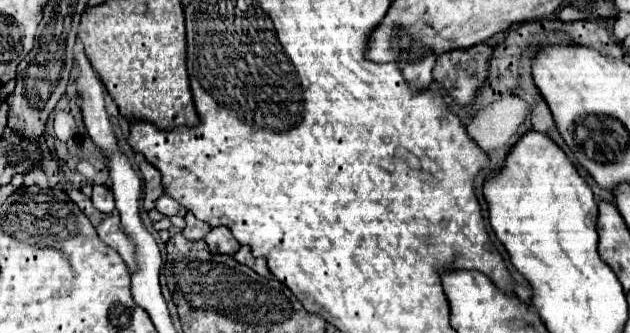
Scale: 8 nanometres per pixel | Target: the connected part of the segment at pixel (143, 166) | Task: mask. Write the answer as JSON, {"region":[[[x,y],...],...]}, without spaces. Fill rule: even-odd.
{"region":[[[142,161],[140,163],[140,173],[144,177],[144,209],[154,209],[156,205],[156,199],[164,193],[164,185],[162,185],[162,175],[160,171],[148,163],[148,161]]]}

